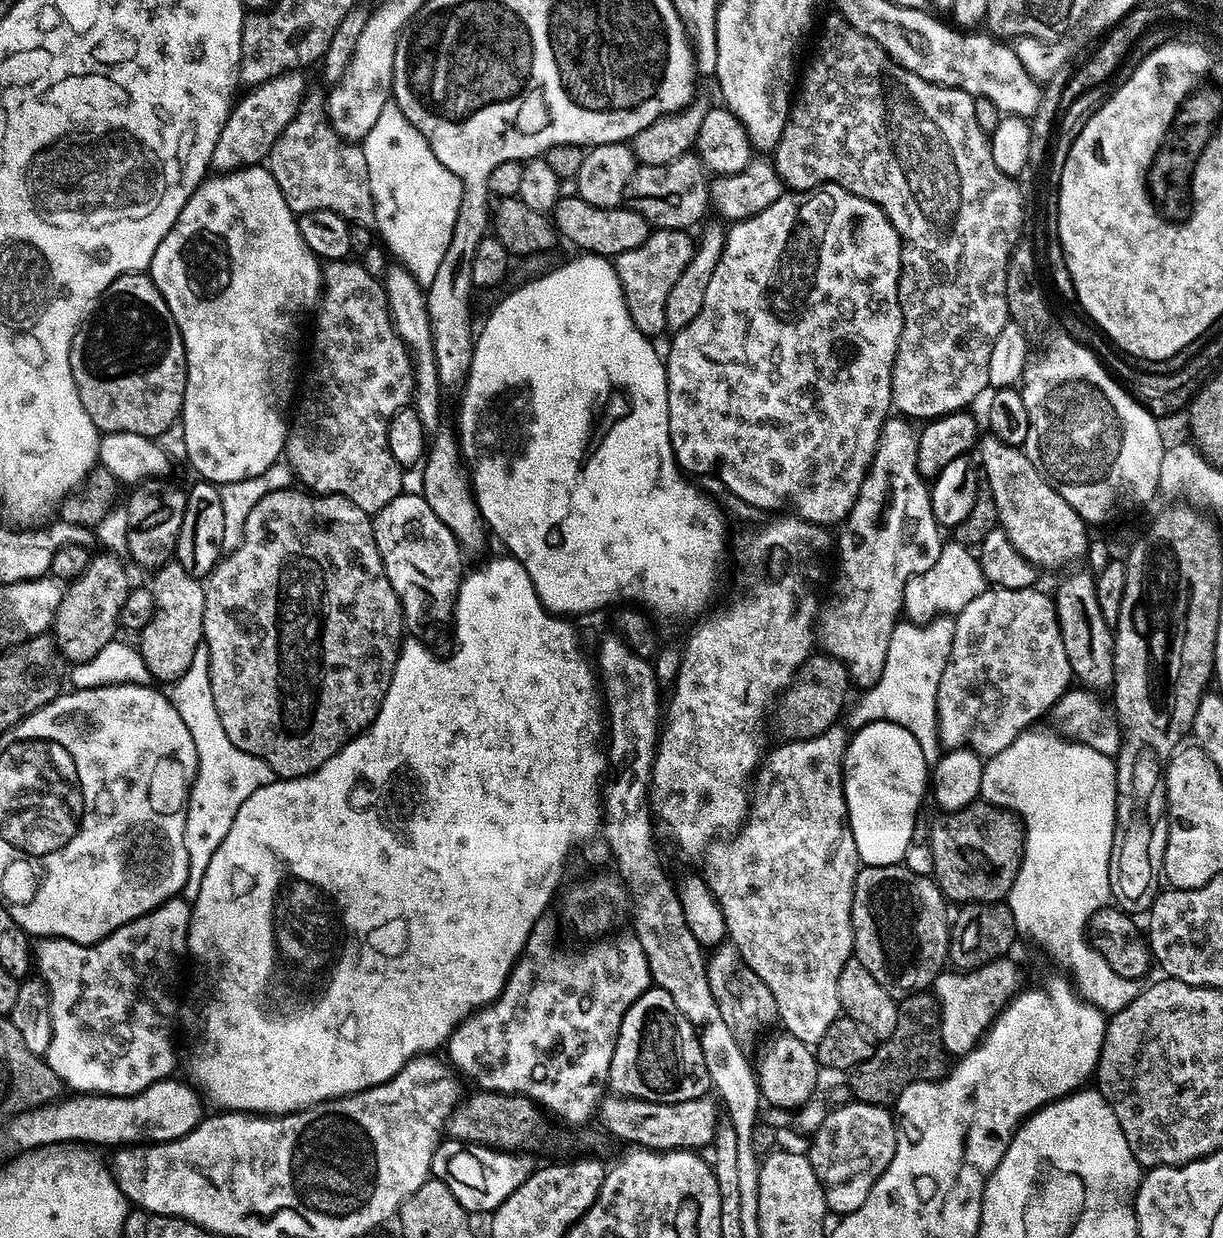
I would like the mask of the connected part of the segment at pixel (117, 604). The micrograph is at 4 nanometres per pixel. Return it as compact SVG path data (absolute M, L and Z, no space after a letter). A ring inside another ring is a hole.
M107 550L101 553L101 556L93 555L80 576L65 587L58 614L50 629L50 635L56 641L56 649L65 661L72 664L81 664L94 658L102 646L117 639L122 602L126 602L130 591L129 565Z

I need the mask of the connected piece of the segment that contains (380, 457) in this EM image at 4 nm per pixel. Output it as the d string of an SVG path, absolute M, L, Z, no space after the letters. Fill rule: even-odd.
M351 259L329 260L322 268L322 295L318 305L318 311L314 316L314 324L316 320L316 329L311 329L310 340L312 336L312 361L308 364L308 381L303 381L302 392L304 388L304 397L295 405L296 417L291 417L290 427L288 429L288 439L286 441L286 461L292 468L295 479L301 480L305 489L311 490L316 494L327 494L330 496L345 496L350 502L354 502L354 506L358 506L364 512L375 514L382 510L382 506L386 506L396 496L401 495L405 491L404 476L405 469L400 467L400 463L394 458L394 454L390 454L390 446L388 445L388 419L395 414L400 408L409 407L410 401L413 399L415 390L415 374L413 372L412 357L409 353L407 345L404 344L402 338L396 333L395 326L388 312L387 294L384 292L384 285L377 277L371 276L363 263L356 262L351 264Z

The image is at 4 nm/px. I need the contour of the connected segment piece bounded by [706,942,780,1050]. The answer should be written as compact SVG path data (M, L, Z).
M723 942L711 949L707 957L708 981L710 994L714 994L714 1002L718 1002L718 1010L730 1026L730 1034L740 1043L741 1048L748 1050L756 1040L756 1032L768 1028L779 1021L778 1006L774 1002L774 994L770 994L770 986L746 966L742 954L731 942Z

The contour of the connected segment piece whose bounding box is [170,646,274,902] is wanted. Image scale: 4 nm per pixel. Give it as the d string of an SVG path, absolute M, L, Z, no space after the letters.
M201 646L196 651L194 662L190 662L190 670L186 670L182 678L174 681L171 688L170 699L174 710L178 710L182 722L186 722L186 730L190 730L190 738L194 738L194 750L198 754L198 770L188 792L188 877L182 893L183 899L191 902L198 898L198 890L202 886L206 866L210 866L210 858L214 858L214 850L222 846L222 838L226 838L226 834L230 834L230 826L234 826L234 814L242 810L242 802L246 802L254 790L272 783L274 773L270 766L266 766L266 762L262 762L262 758L246 754L246 750L238 750L238 746L226 738L226 730L222 730L222 718L218 718L218 710L214 706L214 690L210 690L210 658L207 648Z

